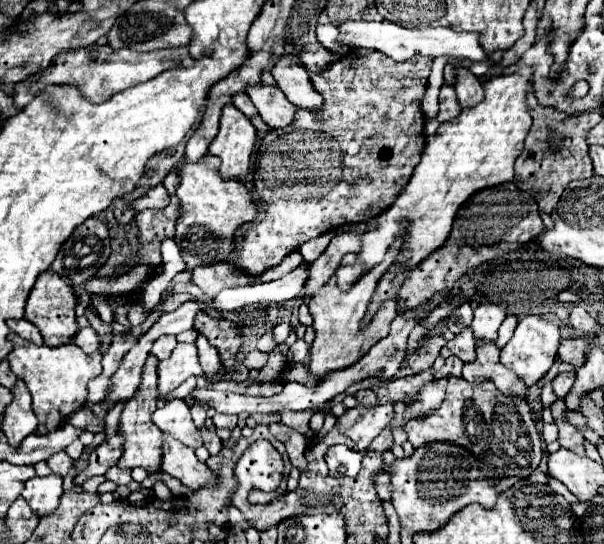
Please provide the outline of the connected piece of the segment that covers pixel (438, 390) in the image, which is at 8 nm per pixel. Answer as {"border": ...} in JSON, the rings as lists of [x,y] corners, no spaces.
{"border":[[[435,380],[429,382],[421,390],[419,400],[413,406],[405,408],[405,412],[395,412],[393,420],[389,422],[389,428],[393,430],[393,428],[399,428],[399,426],[405,426],[413,418],[423,418],[423,416],[433,414],[441,406],[441,402],[445,398],[445,386],[447,386],[445,380],[443,382],[435,382]]]}

